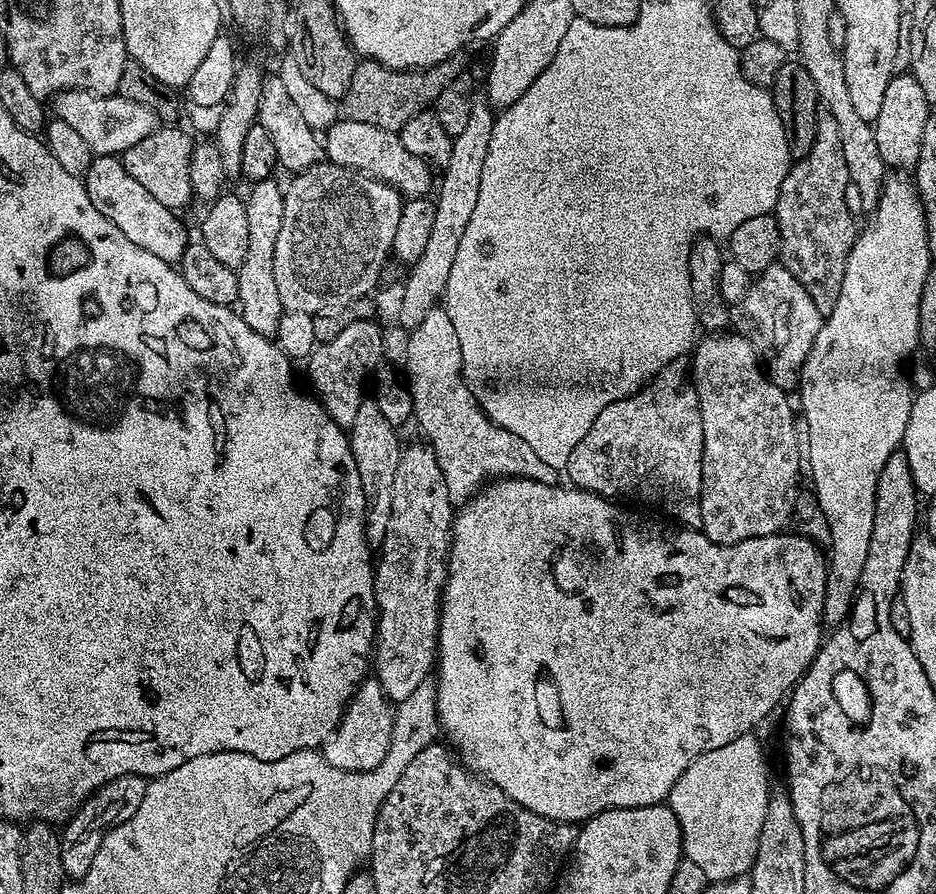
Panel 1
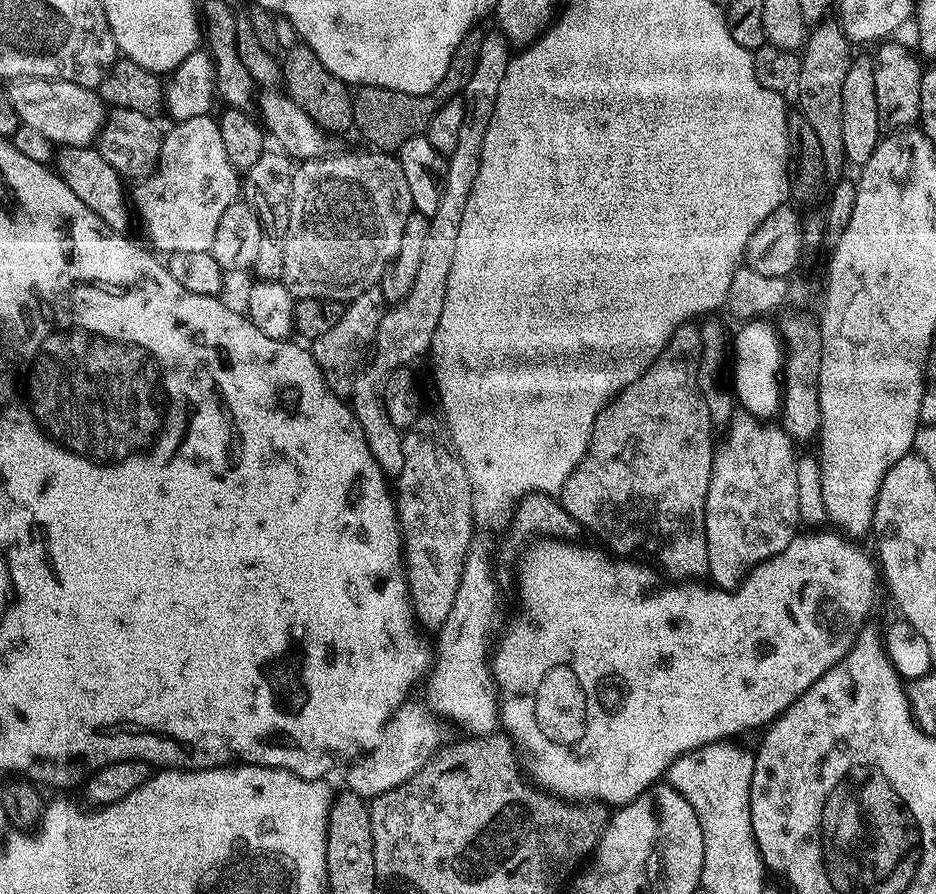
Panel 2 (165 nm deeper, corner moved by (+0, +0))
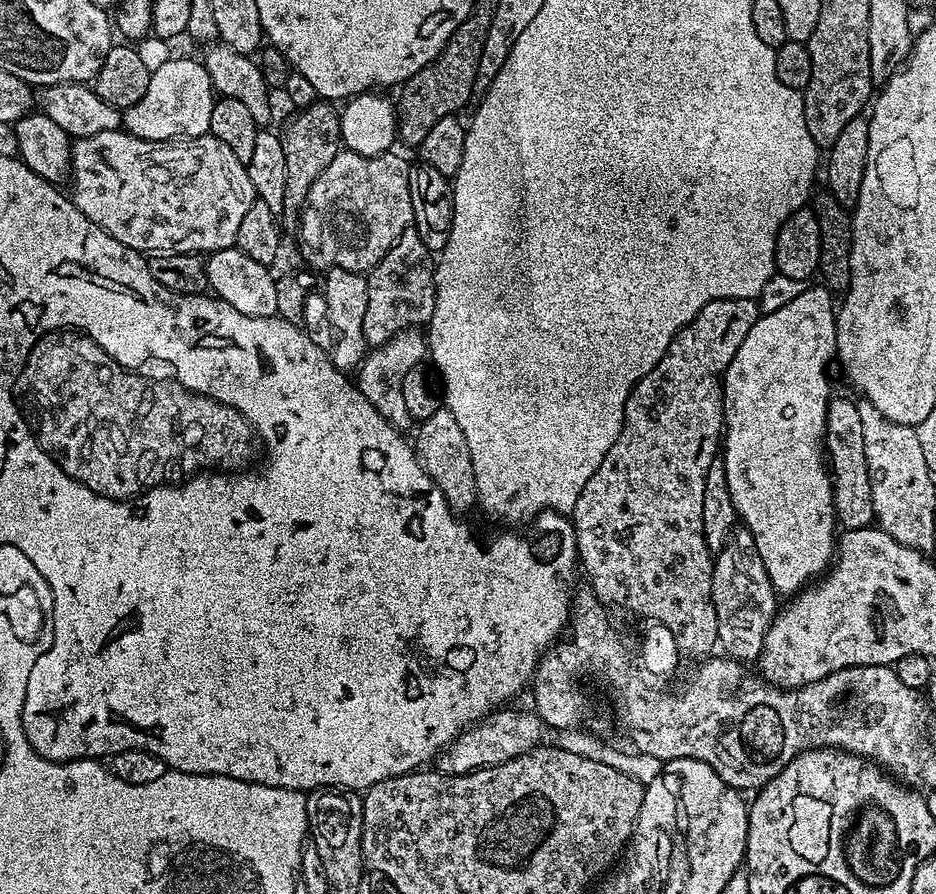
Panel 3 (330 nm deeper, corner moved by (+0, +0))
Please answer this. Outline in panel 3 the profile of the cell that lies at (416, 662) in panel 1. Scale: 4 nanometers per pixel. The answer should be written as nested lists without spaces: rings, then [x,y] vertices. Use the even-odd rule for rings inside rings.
[[[441,406],[437,412],[430,414],[419,425],[414,436],[416,457],[420,459],[420,465],[430,474],[430,478],[442,490],[448,507],[453,513],[468,512],[477,507],[476,483],[474,482],[474,462],[470,462],[470,450],[466,447],[466,437],[458,426],[454,414]]]

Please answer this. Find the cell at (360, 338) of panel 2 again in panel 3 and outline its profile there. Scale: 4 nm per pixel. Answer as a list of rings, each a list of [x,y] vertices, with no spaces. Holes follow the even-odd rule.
[[[330,268],[325,276],[328,277],[324,280],[324,317],[320,320],[320,329],[314,332],[314,339],[336,368],[359,369],[370,348],[362,330],[362,318],[366,318],[368,301],[367,275],[341,268]]]

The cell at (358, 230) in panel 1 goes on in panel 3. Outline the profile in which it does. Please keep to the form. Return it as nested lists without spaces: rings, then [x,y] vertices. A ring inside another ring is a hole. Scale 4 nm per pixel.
[[[341,150],[334,158],[334,162],[330,162],[330,166],[326,166],[326,170],[322,170],[322,174],[318,174],[318,182],[314,182],[314,186],[310,186],[310,194],[306,196],[304,208],[300,211],[300,219],[298,221],[298,229],[300,228],[300,252],[304,255],[304,260],[309,269],[327,270],[330,268],[341,268],[342,270],[350,270],[367,274],[372,271],[373,266],[378,262],[382,262],[382,258],[386,258],[386,254],[398,242],[398,238],[406,229],[413,227],[412,219],[412,203],[410,202],[410,178],[412,177],[412,168],[400,156],[395,156],[395,151],[389,150],[382,153],[381,156],[363,156],[357,152],[349,152]]]

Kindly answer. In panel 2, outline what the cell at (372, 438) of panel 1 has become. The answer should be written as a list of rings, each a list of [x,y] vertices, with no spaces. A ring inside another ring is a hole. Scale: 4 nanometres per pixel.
[[[485,31],[482,50],[478,54],[478,66],[474,66],[474,74],[462,93],[464,117],[462,127],[458,130],[458,146],[454,154],[446,158],[448,169],[444,179],[442,202],[428,221],[424,253],[418,274],[414,277],[414,287],[404,300],[385,311],[376,331],[374,351],[352,387],[352,412],[358,418],[358,426],[362,426],[362,434],[366,434],[370,454],[374,454],[378,466],[389,478],[399,476],[404,465],[404,438],[401,429],[396,428],[394,422],[390,422],[390,414],[386,414],[386,382],[390,374],[394,374],[394,370],[411,365],[411,360],[418,359],[423,352],[425,355],[432,347],[432,335],[434,330],[438,330],[438,318],[442,318],[442,302],[446,302],[446,282],[450,279],[450,266],[454,262],[458,226],[462,226],[462,210],[466,210],[466,198],[470,198],[470,190],[474,190],[474,178],[478,178],[478,166],[482,162],[482,142],[486,142],[486,130],[490,127],[490,118],[494,118],[494,105],[498,103],[498,86],[506,75],[506,66],[512,61],[513,55],[513,45],[502,31]]]

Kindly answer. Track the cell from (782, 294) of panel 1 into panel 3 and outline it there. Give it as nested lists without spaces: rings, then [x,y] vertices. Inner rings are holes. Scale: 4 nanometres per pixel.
[[[836,395],[829,399],[824,426],[824,446],[826,464],[832,477],[832,505],[836,511],[837,525],[844,530],[869,527],[874,517],[866,466],[866,450],[862,442],[862,417],[858,415],[855,399]]]

